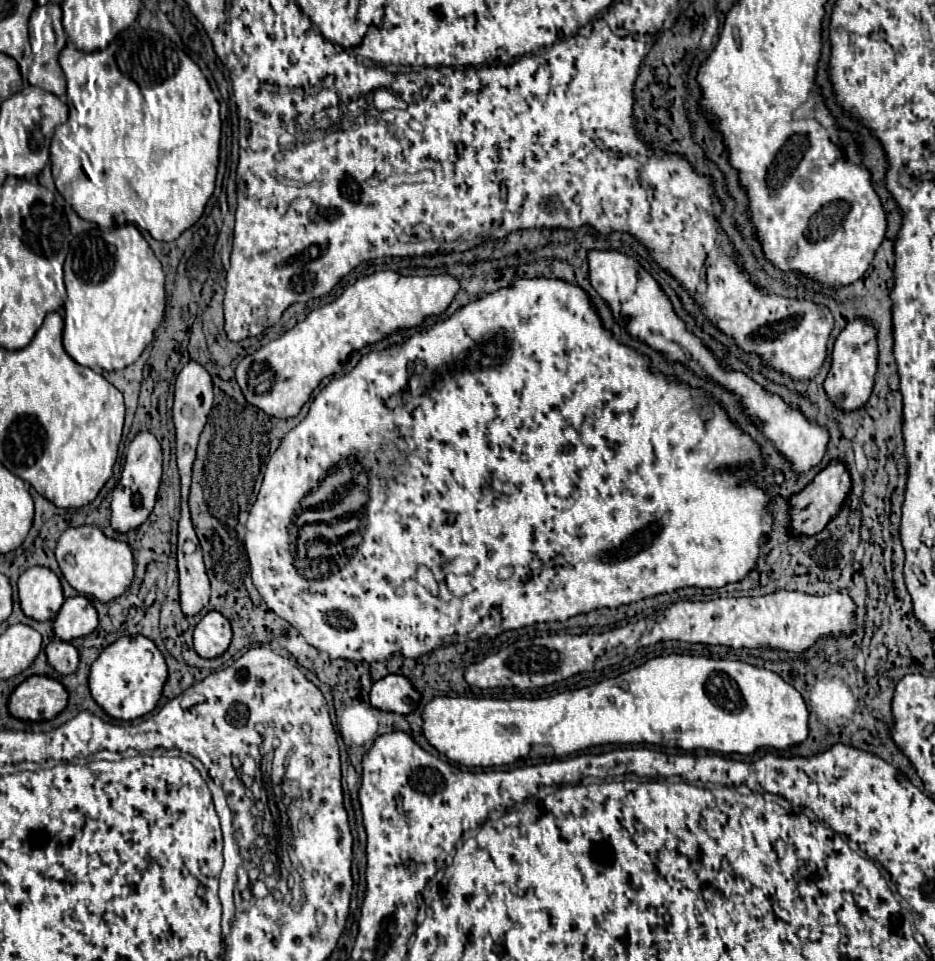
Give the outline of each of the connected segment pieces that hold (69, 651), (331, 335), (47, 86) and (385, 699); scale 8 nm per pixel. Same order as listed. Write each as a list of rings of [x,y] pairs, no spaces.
[[[52,640],[46,646],[46,654],[48,654],[48,664],[56,672],[60,672],[60,674],[72,674],[72,672],[76,672],[78,664],[80,664],[80,654],[78,654],[78,650],[70,642]]]
[[[384,270],[374,272],[370,276],[364,276],[356,280],[352,286],[344,290],[340,298],[334,302],[312,310],[302,322],[298,322],[292,330],[282,334],[280,338],[268,342],[260,350],[248,354],[242,358],[242,362],[236,368],[236,380],[242,388],[242,394],[252,406],[258,406],[270,416],[276,418],[290,418],[300,412],[300,408],[308,402],[312,390],[322,382],[326,376],[334,376],[342,370],[342,364],[348,360],[348,356],[354,350],[360,350],[368,344],[380,342],[384,336],[398,328],[414,328],[418,326],[426,316],[440,314],[448,308],[448,304],[454,300],[456,292],[460,290],[458,278],[450,274],[438,274],[438,276],[400,276],[398,272]]]
[[[46,4],[46,6],[34,8],[32,18],[30,18],[30,44],[31,55],[24,62],[19,62],[22,77],[32,86],[38,86],[38,88],[62,98],[66,94],[66,78],[64,78],[62,68],[58,64],[58,54],[66,46],[66,34],[62,28],[60,4]]]
[[[390,674],[378,680],[370,690],[370,704],[378,710],[410,714],[418,708],[420,692],[412,686],[412,682],[404,676]]]

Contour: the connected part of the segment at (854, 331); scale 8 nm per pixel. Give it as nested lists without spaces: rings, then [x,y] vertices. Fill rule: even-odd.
[[[856,318],[848,322],[848,326],[840,332],[836,338],[834,350],[832,350],[832,368],[828,372],[828,378],[824,380],[824,390],[828,398],[842,410],[858,410],[862,408],[874,388],[874,376],[878,368],[878,346],[876,346],[876,334],[874,326],[866,322],[866,318]]]

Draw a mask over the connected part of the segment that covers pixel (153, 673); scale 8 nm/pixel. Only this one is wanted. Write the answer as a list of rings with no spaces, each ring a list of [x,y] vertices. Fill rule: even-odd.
[[[146,636],[118,638],[114,644],[104,648],[90,670],[90,692],[92,698],[104,708],[106,714],[118,720],[136,720],[152,712],[160,700],[168,668],[158,646]]]

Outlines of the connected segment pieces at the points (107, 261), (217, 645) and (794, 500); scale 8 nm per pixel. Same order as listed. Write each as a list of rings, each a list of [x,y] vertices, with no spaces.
[[[94,226],[86,232],[80,232],[78,236],[72,238],[70,242],[70,250],[68,250],[68,256],[66,256],[66,262],[64,262],[64,284],[66,284],[66,302],[64,302],[64,350],[82,366],[88,366],[88,368],[102,368],[102,370],[122,370],[126,366],[130,366],[132,362],[138,360],[138,356],[144,352],[144,348],[148,346],[148,342],[152,342],[154,338],[154,332],[156,328],[160,326],[162,318],[164,318],[166,294],[165,294],[165,274],[162,272],[162,266],[160,266],[160,260],[154,256],[152,248],[148,246],[148,242],[142,238],[142,234],[138,232],[136,226],[118,226],[118,228],[112,228],[112,230],[106,230],[106,228],[100,228],[100,226]]]
[[[208,612],[194,630],[194,648],[202,658],[216,658],[226,652],[232,640],[228,618],[220,612]]]
[[[830,462],[824,470],[816,474],[816,478],[800,492],[790,498],[790,516],[792,516],[792,532],[794,534],[804,534],[812,536],[818,534],[826,528],[826,524],[836,518],[838,510],[842,510],[846,498],[852,492],[852,480],[850,480],[850,470],[844,462]]]

